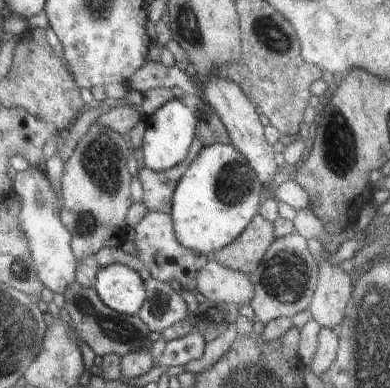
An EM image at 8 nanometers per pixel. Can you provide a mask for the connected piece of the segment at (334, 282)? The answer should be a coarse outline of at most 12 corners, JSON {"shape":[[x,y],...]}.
{"shape":[[322,259],[310,312],[321,329],[345,319],[353,275]]}

